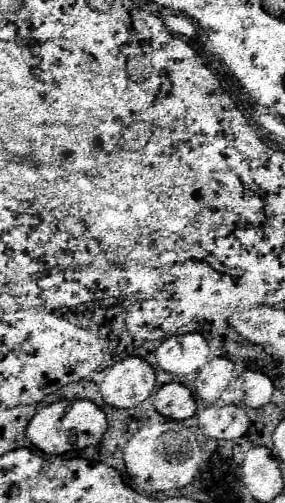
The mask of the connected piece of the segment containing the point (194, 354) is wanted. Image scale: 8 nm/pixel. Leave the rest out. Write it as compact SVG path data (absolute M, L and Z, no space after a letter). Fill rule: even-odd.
M196 332L164 338L162 344L154 350L154 354L156 354L156 364L164 372L178 376L200 370L210 358L206 340Z

